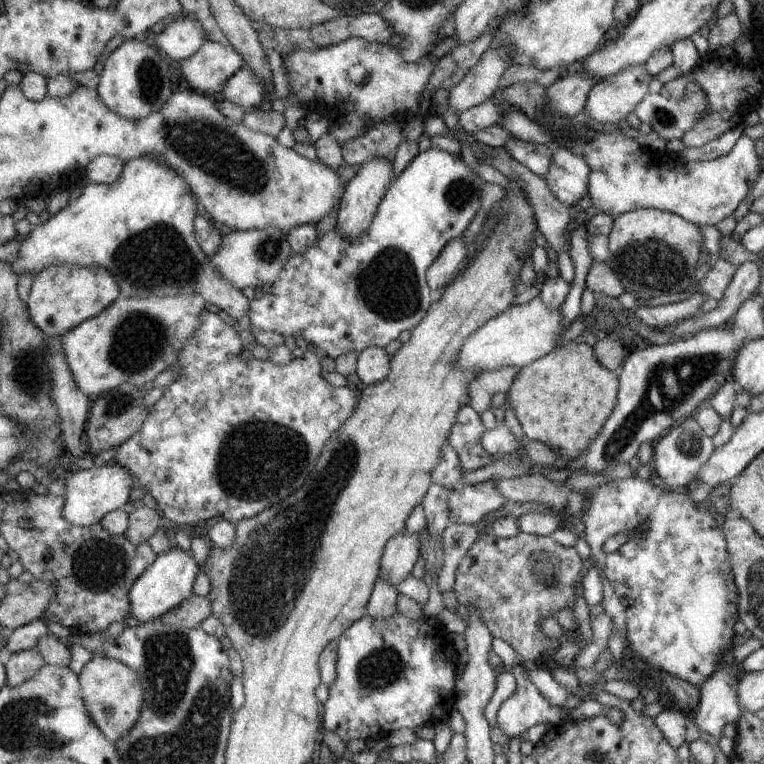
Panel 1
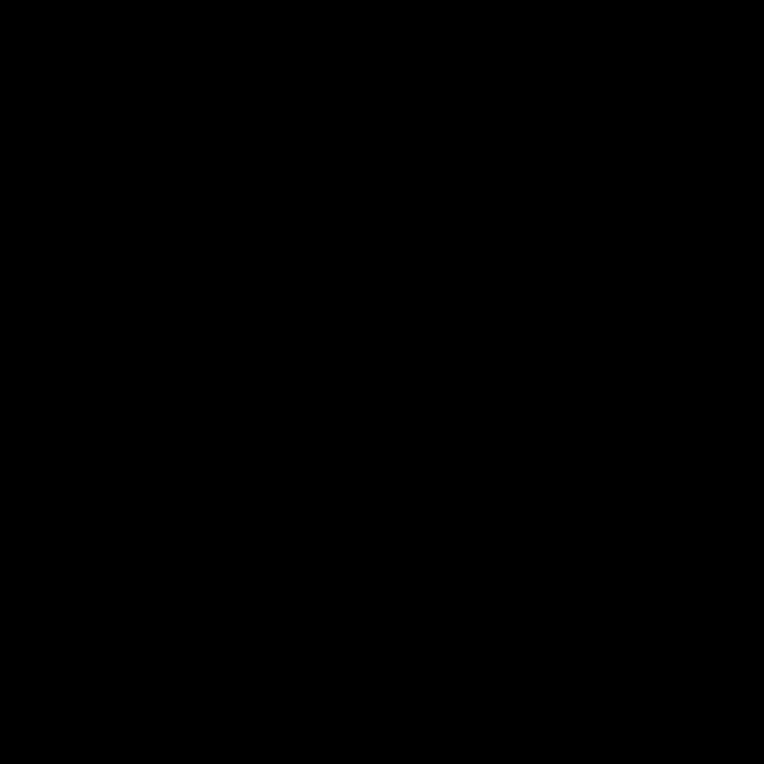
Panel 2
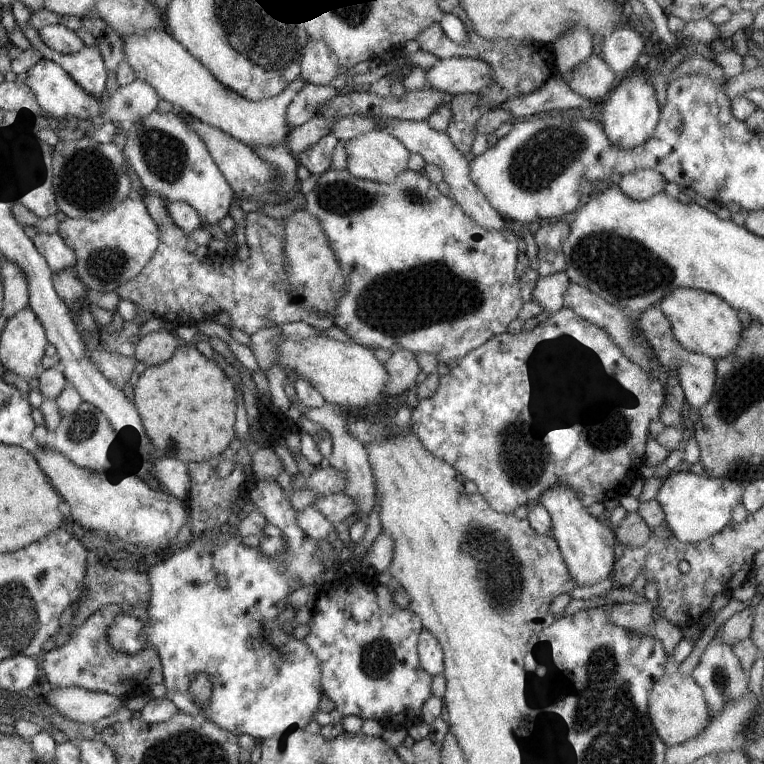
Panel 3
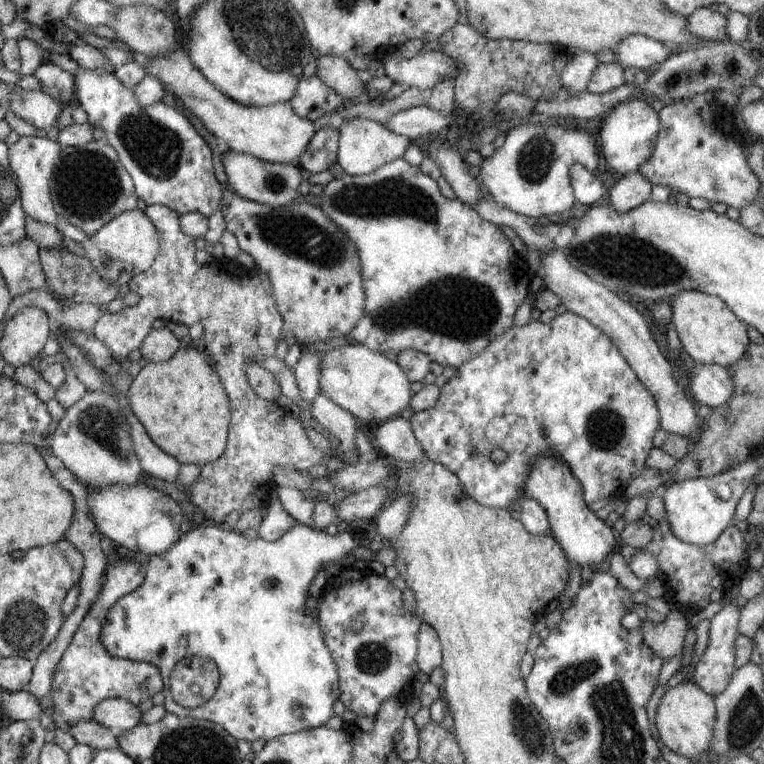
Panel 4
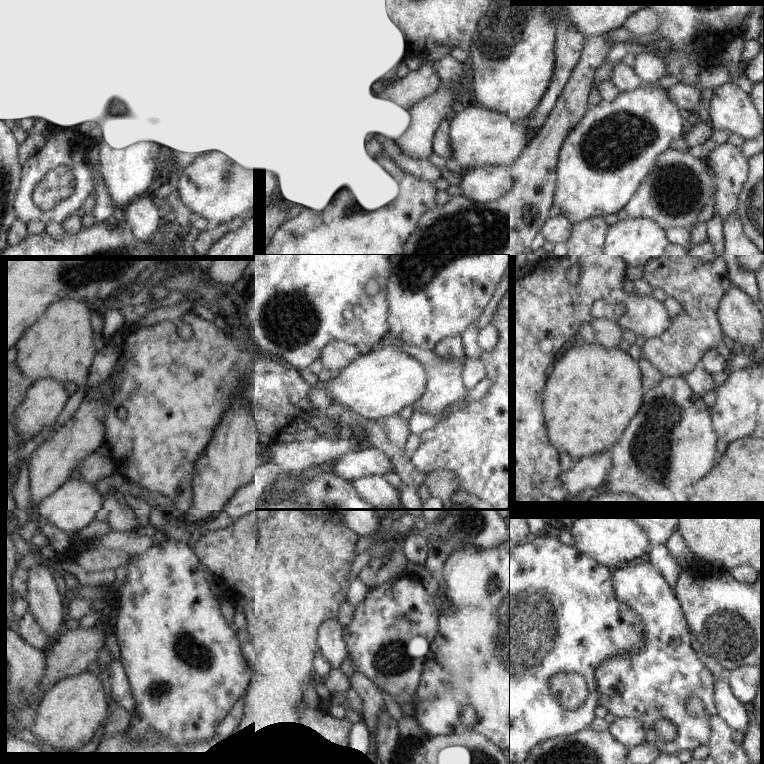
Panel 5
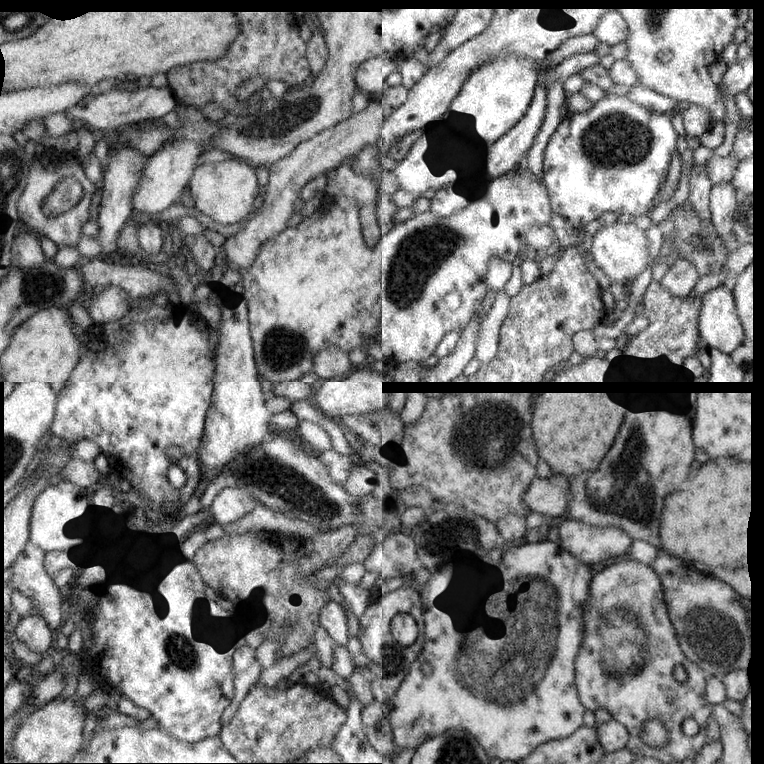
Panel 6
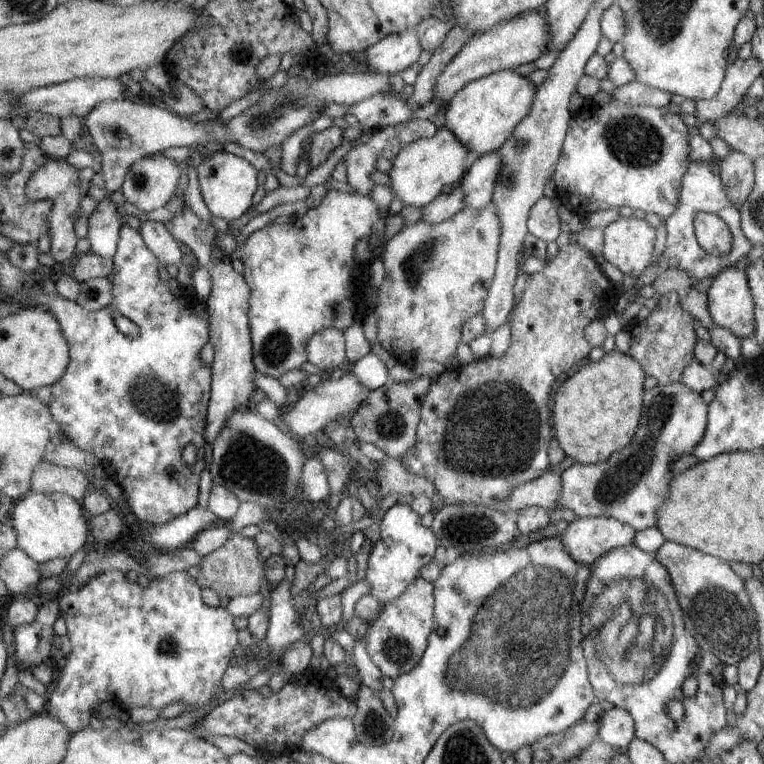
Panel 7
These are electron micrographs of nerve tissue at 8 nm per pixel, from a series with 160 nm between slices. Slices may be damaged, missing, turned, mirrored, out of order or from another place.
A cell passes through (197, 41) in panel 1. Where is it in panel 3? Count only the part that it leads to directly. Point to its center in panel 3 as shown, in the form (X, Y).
(620, 49)

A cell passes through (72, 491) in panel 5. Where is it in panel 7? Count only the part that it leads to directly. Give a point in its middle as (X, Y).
(51, 527)

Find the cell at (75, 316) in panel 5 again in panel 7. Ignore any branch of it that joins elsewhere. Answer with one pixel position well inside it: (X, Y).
(30, 348)

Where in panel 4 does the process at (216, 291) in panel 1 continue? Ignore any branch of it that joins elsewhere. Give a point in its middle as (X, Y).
(655, 250)

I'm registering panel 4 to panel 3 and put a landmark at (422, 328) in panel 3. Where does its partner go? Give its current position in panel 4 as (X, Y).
(422, 328)

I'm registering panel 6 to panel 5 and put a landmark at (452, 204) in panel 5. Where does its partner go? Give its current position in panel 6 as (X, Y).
(429, 214)

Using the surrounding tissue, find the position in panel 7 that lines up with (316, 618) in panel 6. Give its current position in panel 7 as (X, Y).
(313, 620)

